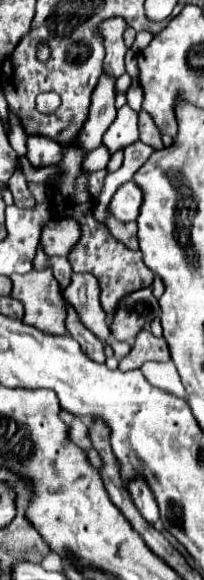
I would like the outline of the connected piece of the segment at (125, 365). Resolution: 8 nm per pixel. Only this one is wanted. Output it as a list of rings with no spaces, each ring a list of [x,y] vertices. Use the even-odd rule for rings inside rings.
[[[143,328],[141,334],[137,334],[135,344],[129,352],[129,356],[125,356],[119,362],[119,370],[135,370],[141,368],[145,362],[149,360],[157,360],[157,362],[167,362],[169,360],[169,348],[167,342],[163,338],[155,338],[151,334],[151,330]]]

